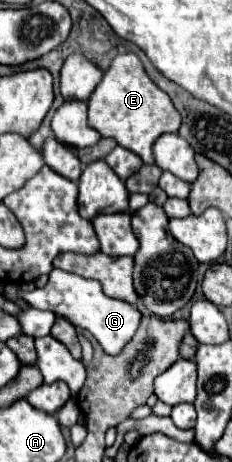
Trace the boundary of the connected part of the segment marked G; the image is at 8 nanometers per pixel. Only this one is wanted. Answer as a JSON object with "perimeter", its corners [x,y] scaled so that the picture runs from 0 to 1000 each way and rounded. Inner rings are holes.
{"perimeter":[[[224,582],[216,604],[181,626],[147,626],[121,639],[103,639],[103,626],[78,630],[78,647],[112,652],[147,669],[198,669],[284,686],[336,716],[388,716],[466,768],[509,768],[509,760],[526,760],[526,751],[578,729],[612,690],[603,673],[578,660],[457,643],[414,608],[319,591],[276,591],[259,582]]]}

